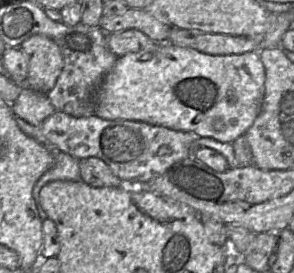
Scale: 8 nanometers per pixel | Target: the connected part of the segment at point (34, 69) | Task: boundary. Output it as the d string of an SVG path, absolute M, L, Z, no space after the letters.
M32 35L19 46L28 56L28 76L25 86L48 94L60 76L64 61L59 46L49 37Z

